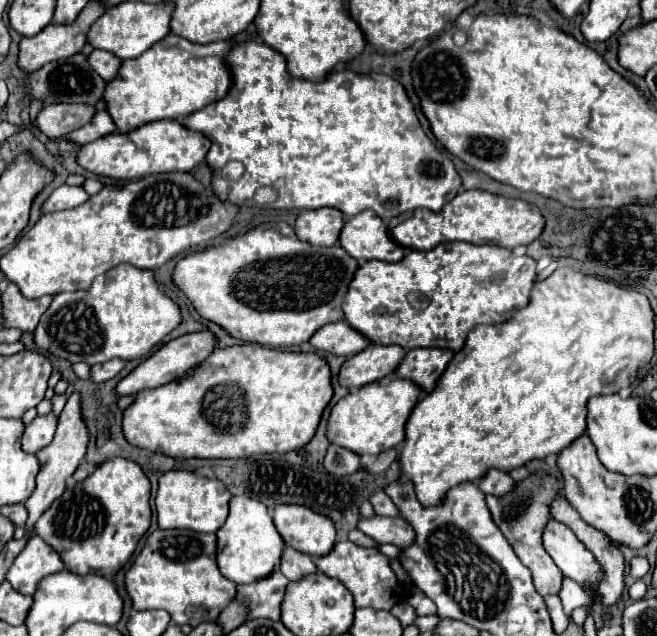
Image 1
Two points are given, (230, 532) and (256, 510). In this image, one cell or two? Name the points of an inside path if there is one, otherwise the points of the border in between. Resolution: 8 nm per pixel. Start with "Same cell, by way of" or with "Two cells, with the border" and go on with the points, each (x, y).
Same cell, by way of (242, 523)

